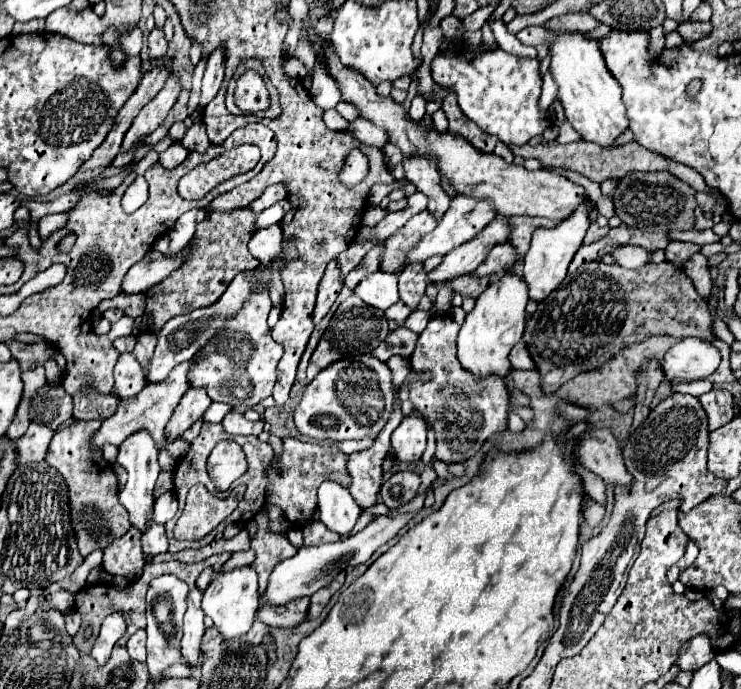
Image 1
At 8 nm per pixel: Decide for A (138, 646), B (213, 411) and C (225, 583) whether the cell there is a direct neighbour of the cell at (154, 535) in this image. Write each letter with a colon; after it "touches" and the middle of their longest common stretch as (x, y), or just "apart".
A: apart
B: apart
C: apart

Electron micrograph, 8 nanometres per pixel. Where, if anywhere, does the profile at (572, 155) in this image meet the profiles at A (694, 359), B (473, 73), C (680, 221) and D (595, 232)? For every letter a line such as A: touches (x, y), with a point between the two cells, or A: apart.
A: apart
B: touches (518, 145)
C: touches (665, 171)
D: apart

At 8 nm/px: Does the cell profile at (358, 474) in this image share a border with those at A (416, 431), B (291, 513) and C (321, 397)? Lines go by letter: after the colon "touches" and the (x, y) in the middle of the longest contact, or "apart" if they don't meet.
A: touches (394, 429)
B: touches (347, 472)
C: touches (388, 419)

